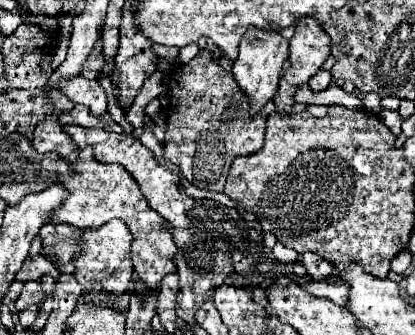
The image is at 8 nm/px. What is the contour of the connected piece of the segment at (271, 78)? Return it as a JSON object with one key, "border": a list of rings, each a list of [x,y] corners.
{"border":[[[251,25],[243,35],[239,45],[239,57],[233,63],[233,77],[239,83],[239,87],[249,95],[253,113],[259,113],[265,107],[265,103],[275,95],[279,87],[281,69],[287,59],[289,59],[289,41],[281,33],[263,31]]]}

